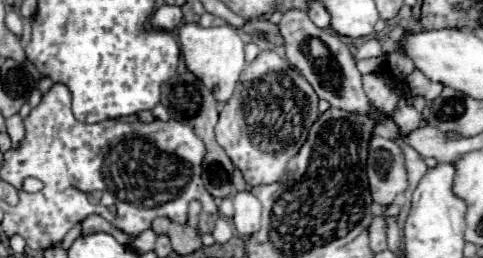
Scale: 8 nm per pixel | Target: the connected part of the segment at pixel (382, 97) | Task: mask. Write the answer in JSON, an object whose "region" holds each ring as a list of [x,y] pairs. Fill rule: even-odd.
{"region":[[[370,73],[370,75],[364,75],[362,79],[364,79],[364,91],[366,91],[370,103],[384,113],[392,113],[400,93],[390,93],[386,77],[378,75],[378,73]]]}

